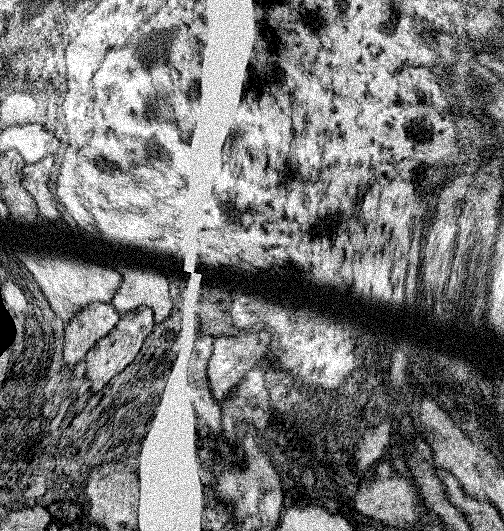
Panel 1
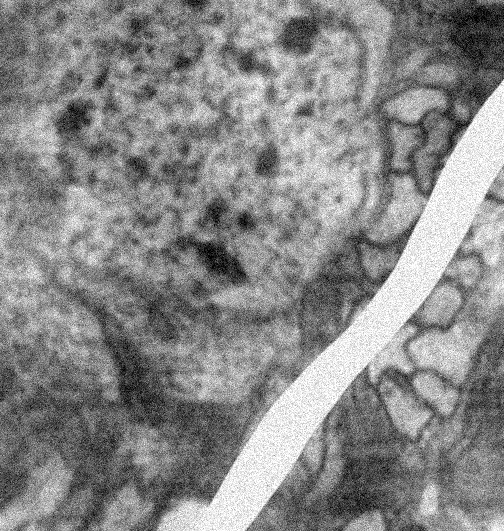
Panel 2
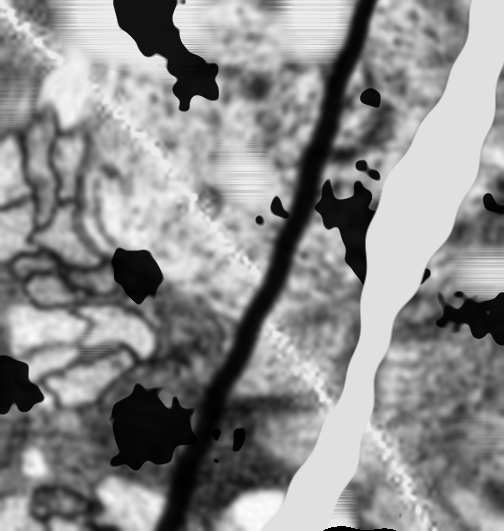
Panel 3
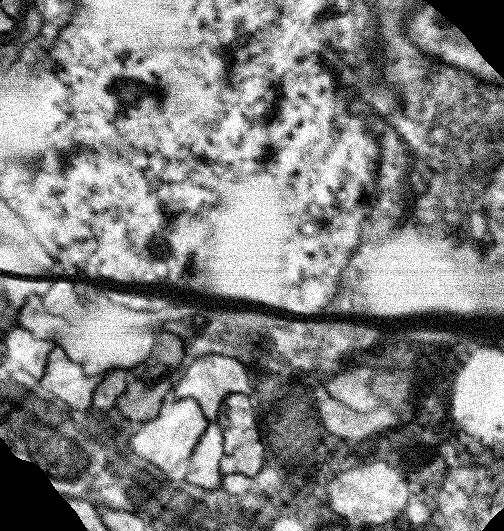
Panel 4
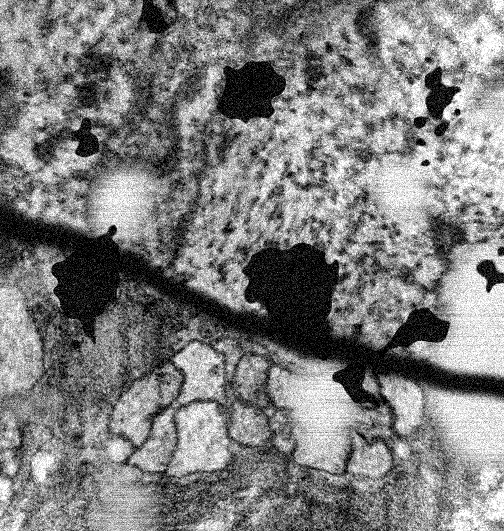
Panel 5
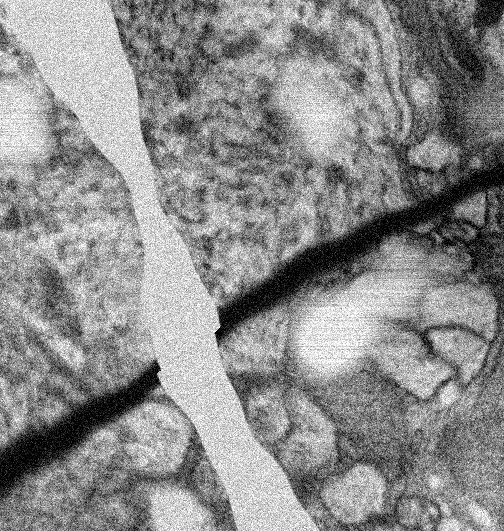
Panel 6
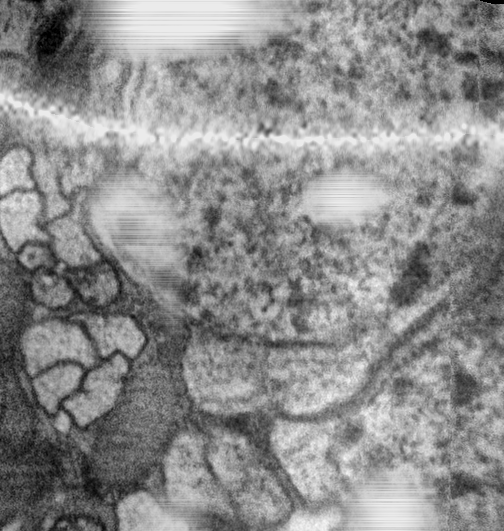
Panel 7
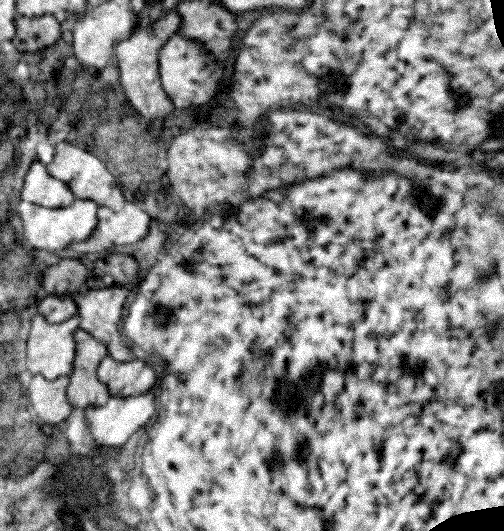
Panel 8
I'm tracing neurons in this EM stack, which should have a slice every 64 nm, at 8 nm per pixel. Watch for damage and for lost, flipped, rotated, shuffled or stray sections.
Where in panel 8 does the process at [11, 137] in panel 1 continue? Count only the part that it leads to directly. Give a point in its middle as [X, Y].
[114, 423]

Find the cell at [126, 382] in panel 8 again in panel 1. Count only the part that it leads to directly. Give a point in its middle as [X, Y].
[34, 177]

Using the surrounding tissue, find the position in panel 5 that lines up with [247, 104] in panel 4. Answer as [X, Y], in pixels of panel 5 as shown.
[365, 150]

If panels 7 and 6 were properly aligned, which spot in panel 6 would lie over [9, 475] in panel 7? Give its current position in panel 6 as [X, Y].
[486, 462]

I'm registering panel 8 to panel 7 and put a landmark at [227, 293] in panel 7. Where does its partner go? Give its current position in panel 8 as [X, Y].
[243, 241]

